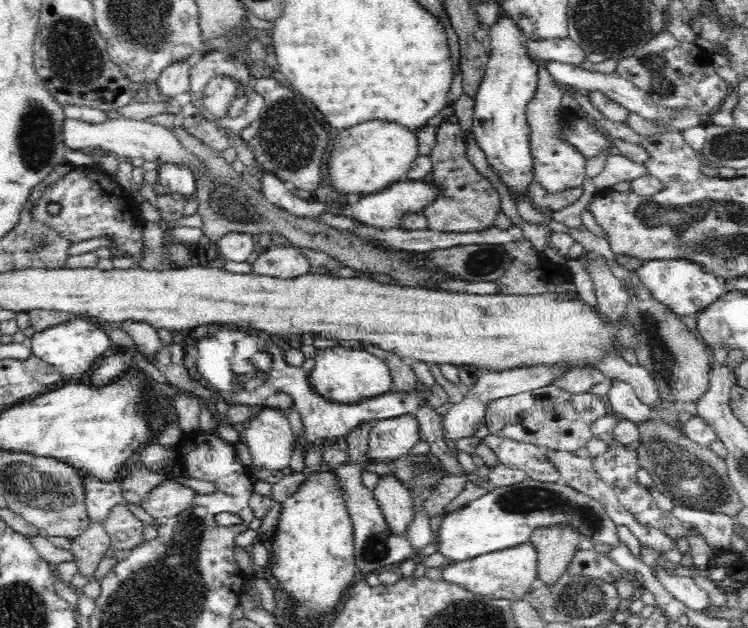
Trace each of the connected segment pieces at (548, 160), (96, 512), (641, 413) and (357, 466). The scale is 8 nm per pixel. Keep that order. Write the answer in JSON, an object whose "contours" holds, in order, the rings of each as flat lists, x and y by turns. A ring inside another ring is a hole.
{"contours":[[[540,70,540,85,536,94,526,110,529,126,529,143,531,155,533,156,534,181,538,182,546,192,558,194,569,188,581,186,585,178,588,178,586,172,586,157,578,152,574,145,562,139,562,130,564,130,563,114,561,100,564,93,558,85,560,82,554,80,546,70]],[[81,472,82,485,86,494,86,507,89,520,103,524,108,519,114,506,124,503,122,497,122,477,104,482,91,478]],[[612,379,611,388,605,397,610,411,636,424,648,422,656,415,650,407,642,404,642,401,636,396,634,388,622,380]],[[376,420,362,422,358,428,354,428,350,434,347,434,349,448,346,452,350,458,348,458,348,462,344,463,344,466,338,466,338,468,333,469,334,477,338,479,340,489,344,493,346,509,348,509,350,519,352,519,354,528,353,545,357,570,362,571,364,575,380,573,380,568,384,568,388,564,398,564,399,561,408,560,408,558,414,557,417,553,417,550,412,546,410,539,406,535,394,535,389,531,388,524,380,511,373,492,367,490,361,480,361,475,369,463,366,457,370,442,369,430,375,422]]]}

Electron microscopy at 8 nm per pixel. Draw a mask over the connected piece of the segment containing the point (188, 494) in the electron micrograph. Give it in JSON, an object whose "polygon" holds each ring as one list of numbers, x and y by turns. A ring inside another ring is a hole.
{"polygon":[[168,480,154,488,148,497,142,500,141,506,156,520,157,525,164,525,166,520,173,519,189,509,196,494,198,493,192,489]]}

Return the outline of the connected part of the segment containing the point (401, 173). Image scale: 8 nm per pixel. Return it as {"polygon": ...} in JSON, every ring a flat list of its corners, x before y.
{"polygon":[[366,120,342,130,337,136,333,139,327,172,332,188,350,199,380,192,390,184,405,180,406,173,419,155,416,131,404,128,397,122]]}

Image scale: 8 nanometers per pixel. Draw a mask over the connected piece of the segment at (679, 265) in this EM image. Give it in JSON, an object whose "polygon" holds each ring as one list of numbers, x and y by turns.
{"polygon":[[646,260,634,273,654,299,680,316,702,312,702,309,708,308,725,293,723,281,708,274,701,264,696,264,693,260]]}

